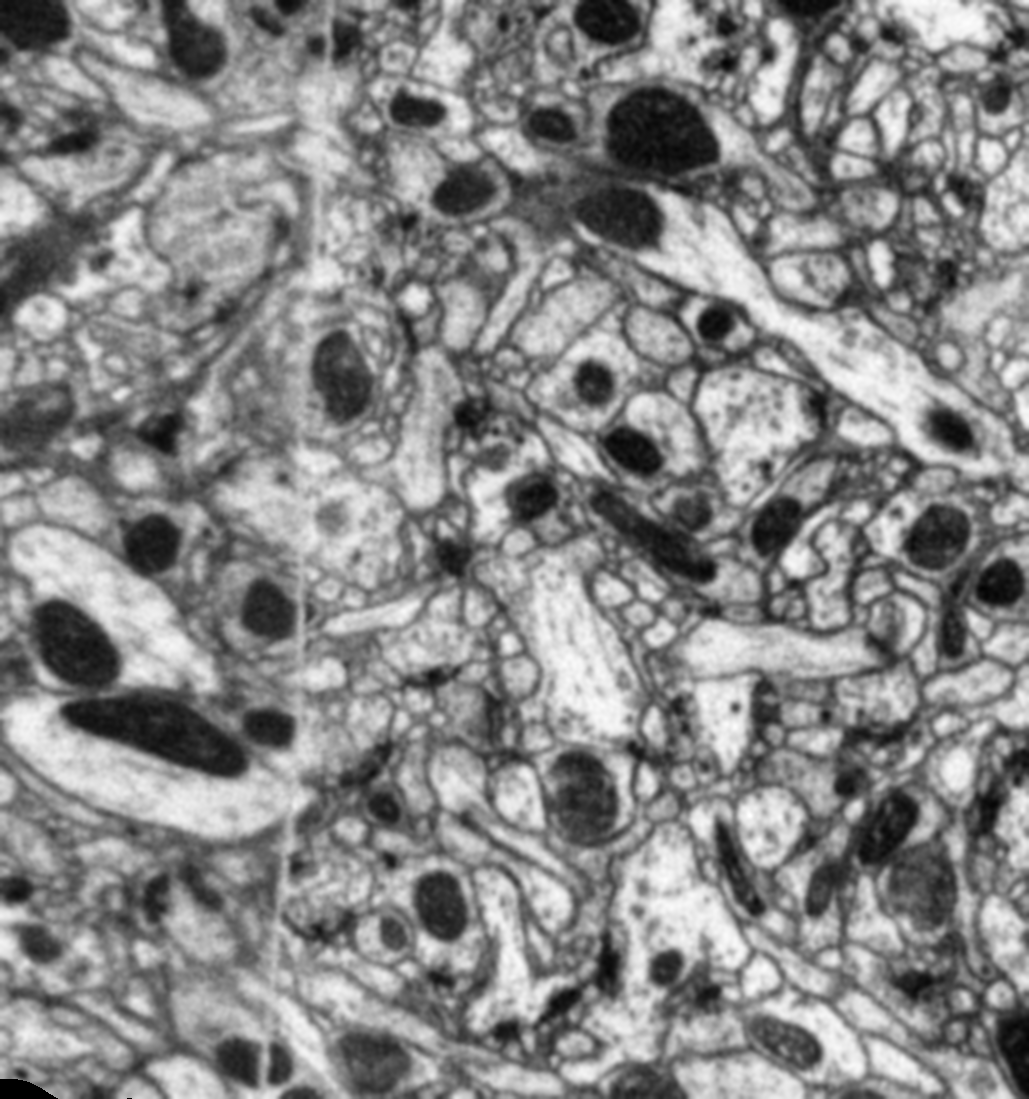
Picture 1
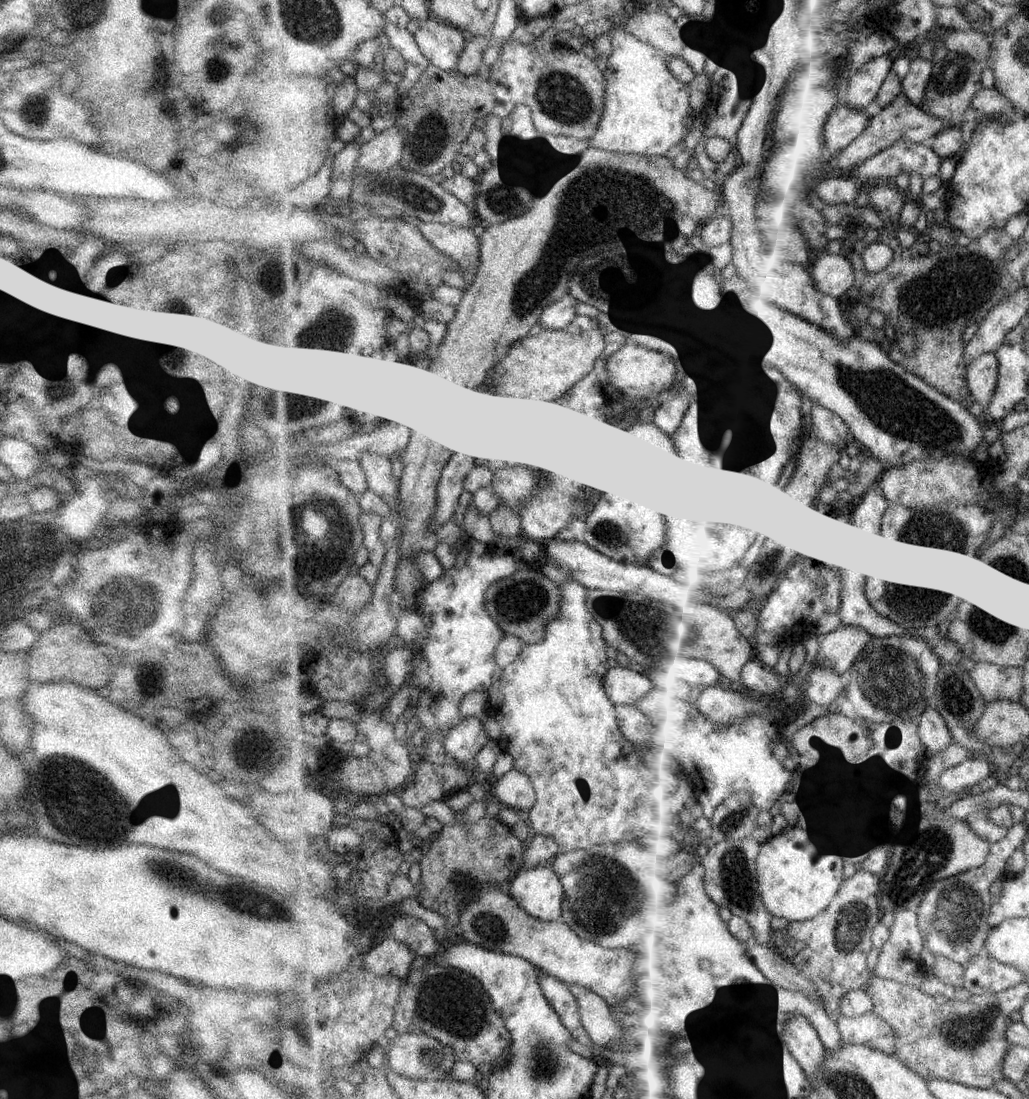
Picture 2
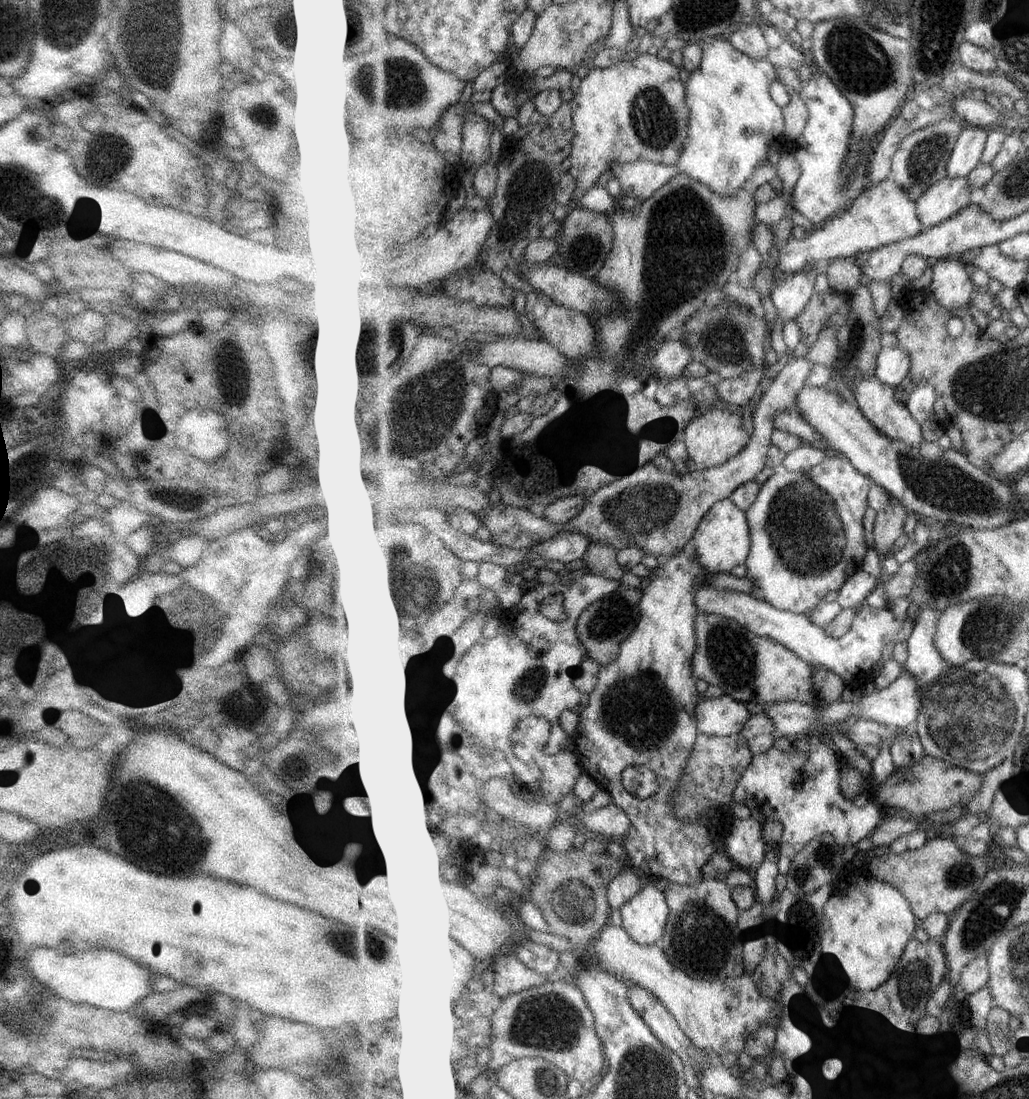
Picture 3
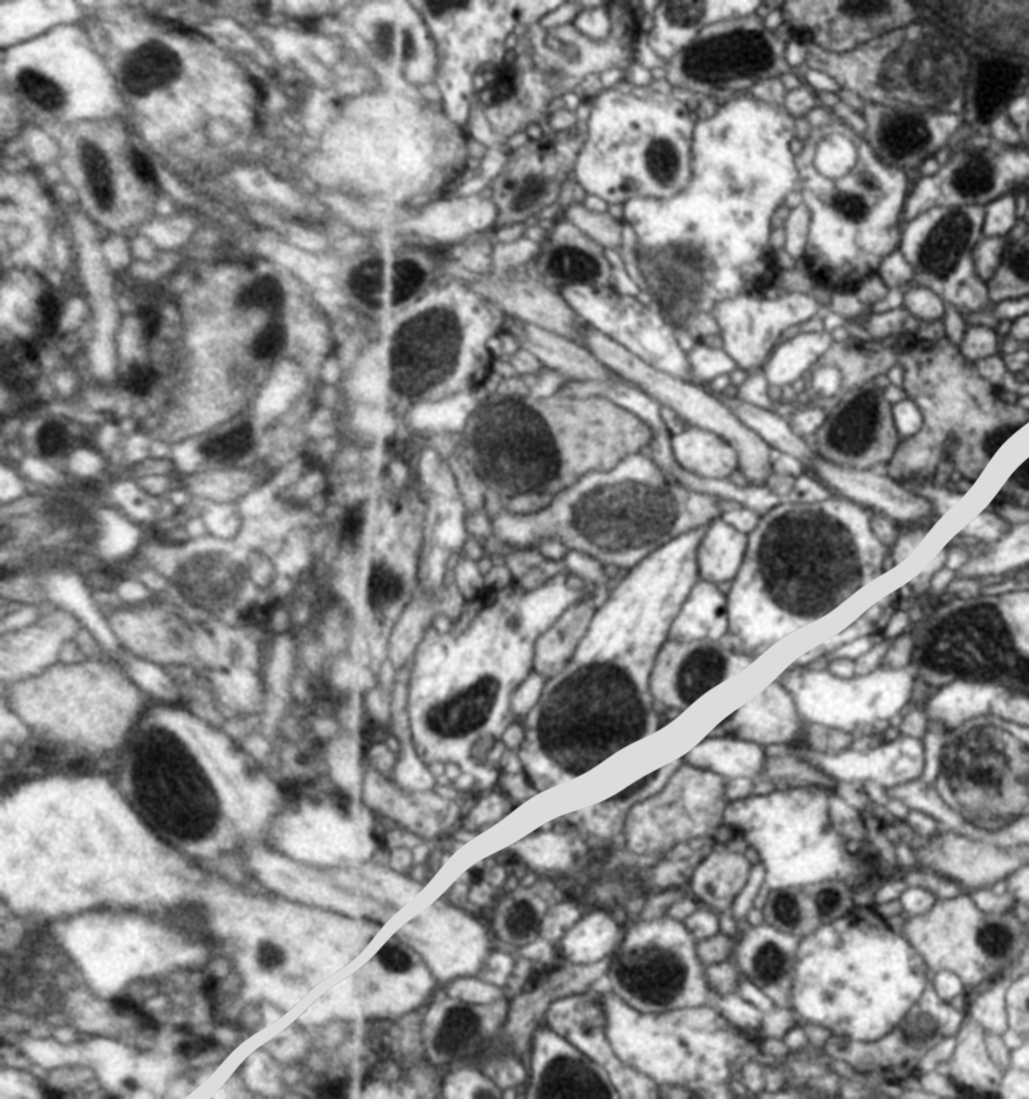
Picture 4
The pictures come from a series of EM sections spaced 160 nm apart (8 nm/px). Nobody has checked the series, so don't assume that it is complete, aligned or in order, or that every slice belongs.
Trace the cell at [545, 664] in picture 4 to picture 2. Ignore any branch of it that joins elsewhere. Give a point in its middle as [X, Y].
[524, 604]

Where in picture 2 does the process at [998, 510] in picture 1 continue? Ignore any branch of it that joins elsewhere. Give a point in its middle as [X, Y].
[1023, 446]

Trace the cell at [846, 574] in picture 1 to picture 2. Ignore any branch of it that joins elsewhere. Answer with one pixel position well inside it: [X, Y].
[824, 686]

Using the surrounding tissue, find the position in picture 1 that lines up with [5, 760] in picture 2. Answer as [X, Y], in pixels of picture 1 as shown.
[11, 605]

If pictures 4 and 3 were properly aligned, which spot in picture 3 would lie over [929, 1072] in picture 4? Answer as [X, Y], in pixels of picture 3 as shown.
[925, 1020]

